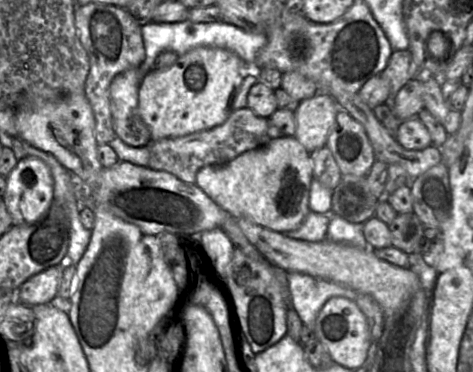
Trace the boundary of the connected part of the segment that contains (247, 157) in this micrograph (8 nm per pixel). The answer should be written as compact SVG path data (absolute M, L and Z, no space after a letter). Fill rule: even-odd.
M294 136L272 139L227 164L205 166L196 175L196 185L231 216L280 233L298 229L310 212L312 180L310 153Z

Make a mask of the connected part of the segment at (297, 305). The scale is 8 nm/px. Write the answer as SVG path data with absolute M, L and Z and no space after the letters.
M297 272L287 273L290 306L314 333L317 315L330 298L345 297L352 301L357 298L358 292L342 284Z

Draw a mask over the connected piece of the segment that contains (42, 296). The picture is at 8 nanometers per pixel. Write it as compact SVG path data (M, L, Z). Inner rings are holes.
M63 265L51 266L26 280L17 290L16 299L26 305L50 303L58 295Z

